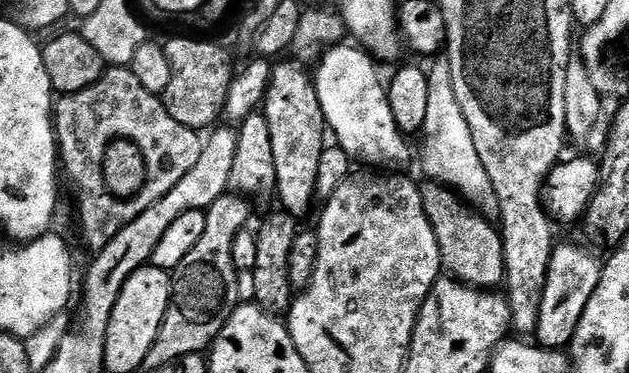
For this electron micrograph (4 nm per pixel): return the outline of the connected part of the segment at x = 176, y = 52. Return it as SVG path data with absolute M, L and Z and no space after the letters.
M175 36L166 41L165 47L169 54L169 67L173 69L169 90L165 90L161 97L165 110L169 110L181 126L210 129L216 123L214 120L223 116L223 106L229 94L233 75L230 54L211 40L194 40L191 36Z

